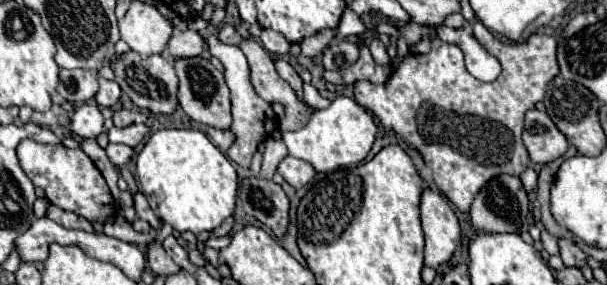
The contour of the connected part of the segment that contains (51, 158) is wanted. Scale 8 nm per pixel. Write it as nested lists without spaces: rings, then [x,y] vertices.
[[[23,139],[17,145],[17,159],[25,175],[33,181],[33,185],[45,191],[45,197],[51,201],[51,205],[57,205],[65,211],[73,211],[89,219],[91,223],[105,223],[115,213],[115,201],[103,175],[81,149],[75,151],[67,149],[65,145],[43,145],[33,139]]]

